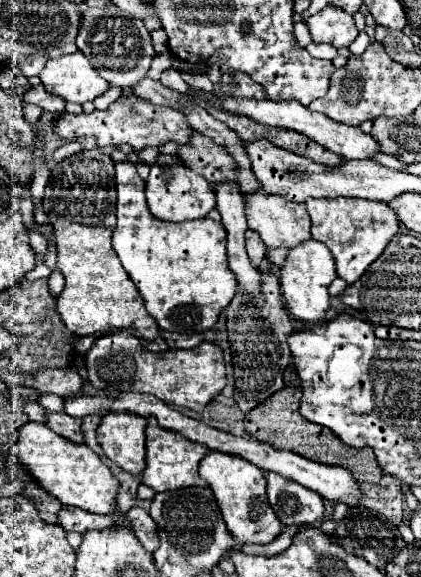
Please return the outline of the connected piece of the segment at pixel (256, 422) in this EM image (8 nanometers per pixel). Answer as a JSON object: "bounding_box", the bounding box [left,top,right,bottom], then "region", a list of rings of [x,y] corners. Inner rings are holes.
{"bounding_box":[244,387,382,483],"region":[[[296,387],[280,389],[278,393],[270,395],[262,405],[258,405],[250,413],[246,413],[244,427],[246,427],[248,435],[252,435],[256,441],[270,443],[276,449],[294,451],[310,461],[318,461],[318,463],[326,463],[326,465],[340,465],[340,467],[352,471],[352,475],[360,483],[364,483],[364,481],[378,483],[382,477],[382,469],[380,469],[372,449],[354,449],[350,445],[342,445],[342,441],[338,441],[338,437],[334,437],[334,433],[330,433],[330,429],[326,429],[318,423],[306,421],[300,415],[300,389],[296,389]]]}

